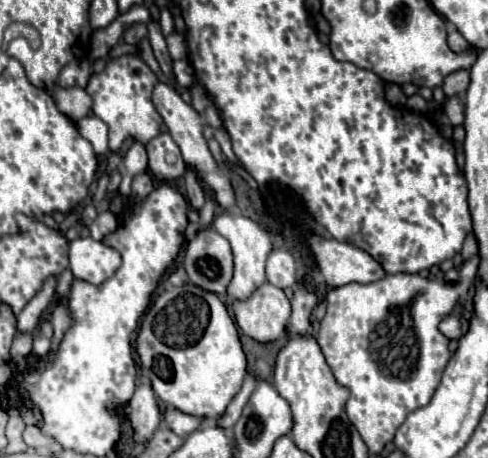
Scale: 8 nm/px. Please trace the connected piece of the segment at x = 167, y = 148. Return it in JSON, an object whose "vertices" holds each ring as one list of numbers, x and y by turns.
{"vertices":[[160,133,146,143,148,167,158,181,168,181,184,175,186,163,182,159,180,147,174,143,170,133]]}

